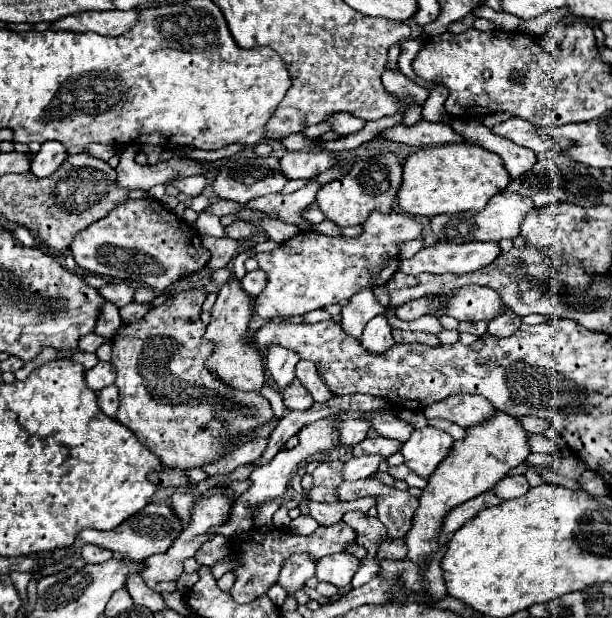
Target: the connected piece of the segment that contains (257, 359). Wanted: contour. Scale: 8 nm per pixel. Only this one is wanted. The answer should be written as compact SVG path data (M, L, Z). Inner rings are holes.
M232 277L218 291L218 299L216 299L216 305L210 315L212 315L212 321L206 327L206 333L202 339L214 343L214 349L204 365L228 387L258 393L262 389L262 385L266 383L266 377L264 377L262 353L258 351L258 347L252 341L248 341L248 323L252 319L252 305L250 305L250 295L242 289L240 279Z

